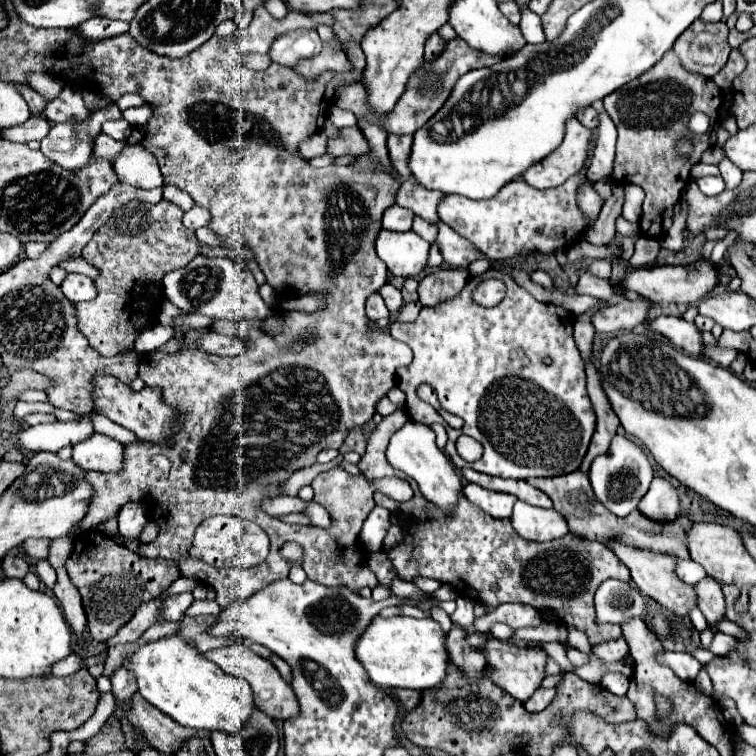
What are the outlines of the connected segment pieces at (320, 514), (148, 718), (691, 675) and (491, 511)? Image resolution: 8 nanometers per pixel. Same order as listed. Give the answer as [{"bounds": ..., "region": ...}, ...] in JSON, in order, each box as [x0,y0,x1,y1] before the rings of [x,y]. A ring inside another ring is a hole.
[{"bounds":[302,501,330,527],"region":[[[306,501],[306,507],[302,511],[312,525],[318,525],[318,527],[326,527],[330,523],[330,517],[328,517],[328,511],[324,507],[320,507],[316,501]]]},{"bounds":[116,693,210,753],"region":[[[140,693],[132,697],[130,713],[120,713],[120,709],[116,709],[116,715],[126,717],[132,725],[142,729],[142,733],[148,737],[148,743],[160,753],[174,753],[174,745],[178,751],[180,745],[190,737],[210,737],[208,731],[184,729],[182,725],[176,725],[176,721],[172,721],[170,717],[164,717],[164,713],[152,709],[152,705],[148,705],[148,701],[140,697]]]},{"bounds":[656,651,698,681],"region":[[[662,651],[656,655],[660,665],[670,667],[682,681],[692,681],[698,675],[698,661],[690,653],[676,653],[676,651]]]},{"bounds":[464,483,518,519],"region":[[[468,483],[464,487],[464,495],[468,497],[468,501],[472,501],[474,505],[478,505],[480,509],[484,509],[488,515],[496,519],[508,519],[512,515],[514,503],[518,501],[518,497],[500,491],[488,491],[476,483]]]}]

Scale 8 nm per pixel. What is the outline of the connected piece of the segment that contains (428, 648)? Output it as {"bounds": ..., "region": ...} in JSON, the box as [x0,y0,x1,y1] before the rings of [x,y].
{"bounds":[356,617,450,689],"region":[[[374,617],[356,645],[356,657],[370,681],[382,689],[432,689],[446,679],[450,663],[446,633],[432,617]]]}

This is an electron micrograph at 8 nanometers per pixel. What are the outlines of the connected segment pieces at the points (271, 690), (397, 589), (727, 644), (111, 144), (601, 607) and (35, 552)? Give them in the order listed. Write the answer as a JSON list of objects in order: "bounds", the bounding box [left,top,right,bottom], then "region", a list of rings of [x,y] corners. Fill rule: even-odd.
[{"bounds":[204,643,300,719],"region":[[[236,643],[224,649],[216,649],[216,651],[208,651],[204,653],[204,657],[208,657],[210,661],[214,661],[224,673],[236,675],[240,679],[246,679],[254,691],[254,703],[256,707],[260,707],[264,713],[268,713],[272,719],[290,719],[296,717],[300,713],[300,705],[296,699],[296,693],[292,691],[292,687],[282,679],[282,675],[278,673],[278,669],[264,657],[258,657],[256,653],[252,653],[246,645]]]},{"bounds":[392,579,422,597],"region":[[[398,579],[396,583],[392,583],[392,593],[394,595],[402,595],[402,597],[414,597],[414,595],[422,595],[422,591],[414,585],[414,583],[406,583],[406,581],[402,581],[402,579]]]},{"bounds":[710,633,736,655],"region":[[[716,633],[714,635],[714,641],[712,641],[712,645],[710,645],[710,651],[714,653],[714,655],[726,655],[726,653],[730,653],[730,651],[734,651],[736,649],[736,639],[734,637],[730,637],[730,635],[724,635],[724,633]]]},{"bounds":[94,133,124,163],"region":[[[102,133],[96,137],[96,149],[94,151],[98,153],[98,157],[108,157],[114,163],[114,159],[122,151],[122,147],[124,147],[124,141],[116,141],[116,139]]]},{"bounds":[594,579,648,623],"region":[[[608,579],[600,585],[594,597],[598,621],[622,623],[630,617],[644,617],[648,613],[646,601],[632,583]]]},{"bounds":[22,539,48,559],"region":[[[28,539],[22,543],[22,549],[26,551],[26,555],[30,555],[32,559],[46,559],[48,555],[48,539]]]}]

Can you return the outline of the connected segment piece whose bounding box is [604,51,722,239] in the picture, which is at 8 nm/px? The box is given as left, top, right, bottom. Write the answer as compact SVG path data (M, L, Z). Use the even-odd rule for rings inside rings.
M668 51L668 53L666 53L666 55L664 55L664 57L662 57L662 59L660 59L660 61L658 61L658 63L656 63L656 65L654 65L652 69L648 69L648 73L644 73L644 77L638 77L636 81L630 81L628 85L624 85L624 89L618 89L616 93L610 93L610 95L608 95L606 99L604 99L604 109L606 109L606 113L610 115L610 119L612 119L614 123L616 123L616 129L618 129L618 147L616 147L616 161L614 161L614 173L612 173L612 181L616 181L616 183L636 183L636 185L640 185L640 187L642 187L642 189L646 191L646 199L644 199L644 213L642 213L642 219L640 219L640 229L642 229L642 233L644 233L644 235L648 235L648 237L654 237L654 239L662 239L662 237L664 237L664 235L668 233L668 229L672 227L672 217L674 217L674 205L676 205L676 201L680 199L680 195L682 195L682 191L686 189L686 185L688 185L688 181L690 181L690 169L692 169L692 165L696 165L696 163L700 161L700 157L702 157L702 153L704 153L704 151L706 151L708 147L714 147L714 145L716 145L716 131L718 131L718 127L720 127L720 107L722 107L722 91L720 91L720 89L716 87L716 83L714 83L712 79L708 79L708 77L704 77L704 75L698 75L698 73L690 73L690 71L686 71L686 69L682 67L682 63L680 63L680 59L678 59L678 57L676 57L676 55L672 53L672 51ZM698 111L702 111L702 113L706 113L706 115L710 117L710 129L708 129L706 133L702 133L702 135L692 135L692 137L690 137L690 135L686 133L686 131L688 131L688 121L690 121L690 117L692 117L694 113L698 113ZM680 137L690 137L690 139L694 141L694 153L692 153L690 157L686 157L686 159L684 159L684 157L678 157L678 155L676 155L676 151L674 151L674 145L676 145L676 141L678 141Z

